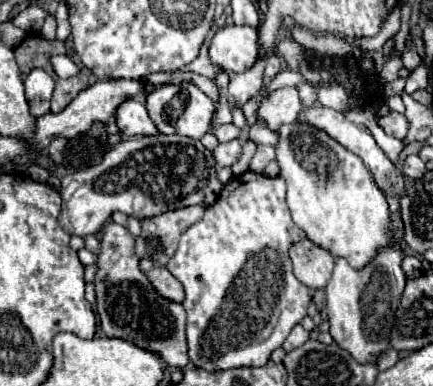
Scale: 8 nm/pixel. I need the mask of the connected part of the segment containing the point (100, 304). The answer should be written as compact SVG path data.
M114 221L102 227L100 253L96 255L96 309L100 317L100 327L108 337L124 337L138 347L156 351L170 367L182 369L188 359L186 347L186 313L180 303L162 299L150 285L146 275L138 267L138 257L134 255L134 237L130 231Z

